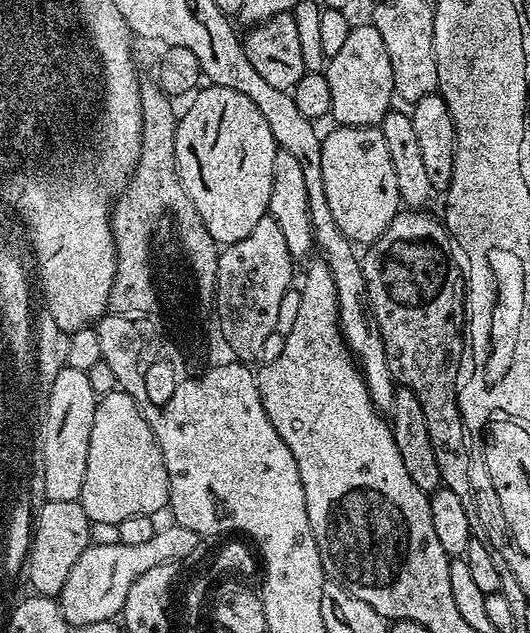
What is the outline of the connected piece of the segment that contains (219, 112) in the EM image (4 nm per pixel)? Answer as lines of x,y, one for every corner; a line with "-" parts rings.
206,84
189,103
189,110
180,114
175,135
175,161
178,164
179,179
202,223
218,245
234,245
239,239
247,239
255,223
259,223
259,219
268,214
278,147
271,135
271,127
267,127
267,119
259,115
259,107
255,107
247,95
231,91
231,87

